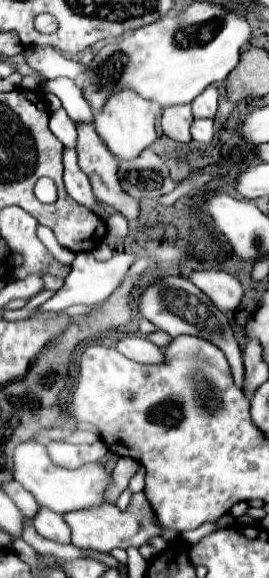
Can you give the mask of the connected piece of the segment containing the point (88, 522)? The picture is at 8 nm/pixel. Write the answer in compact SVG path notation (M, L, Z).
M138 492L132 496L132 502L126 512L120 512L114 504L102 504L92 506L86 510L68 512L62 516L70 530L72 530L72 544L78 548L94 548L100 552L110 552L114 548L128 548L128 546L144 546L152 536L160 534L160 528L152 522L152 508L144 496L144 492Z

